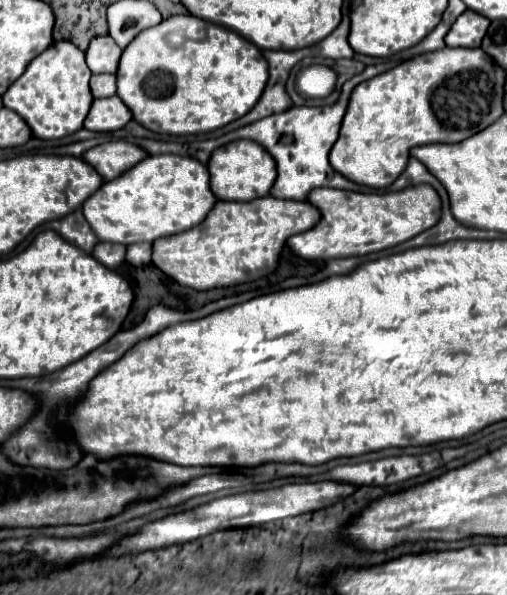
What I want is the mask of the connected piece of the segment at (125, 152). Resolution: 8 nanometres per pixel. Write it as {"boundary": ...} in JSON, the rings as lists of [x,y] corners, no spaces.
{"boundary":[[[117,140],[87,150],[83,154],[83,160],[89,162],[95,170],[99,170],[103,180],[113,180],[121,176],[125,170],[129,170],[131,166],[135,166],[137,162],[141,162],[145,156],[147,152],[141,146],[125,140]]]}

